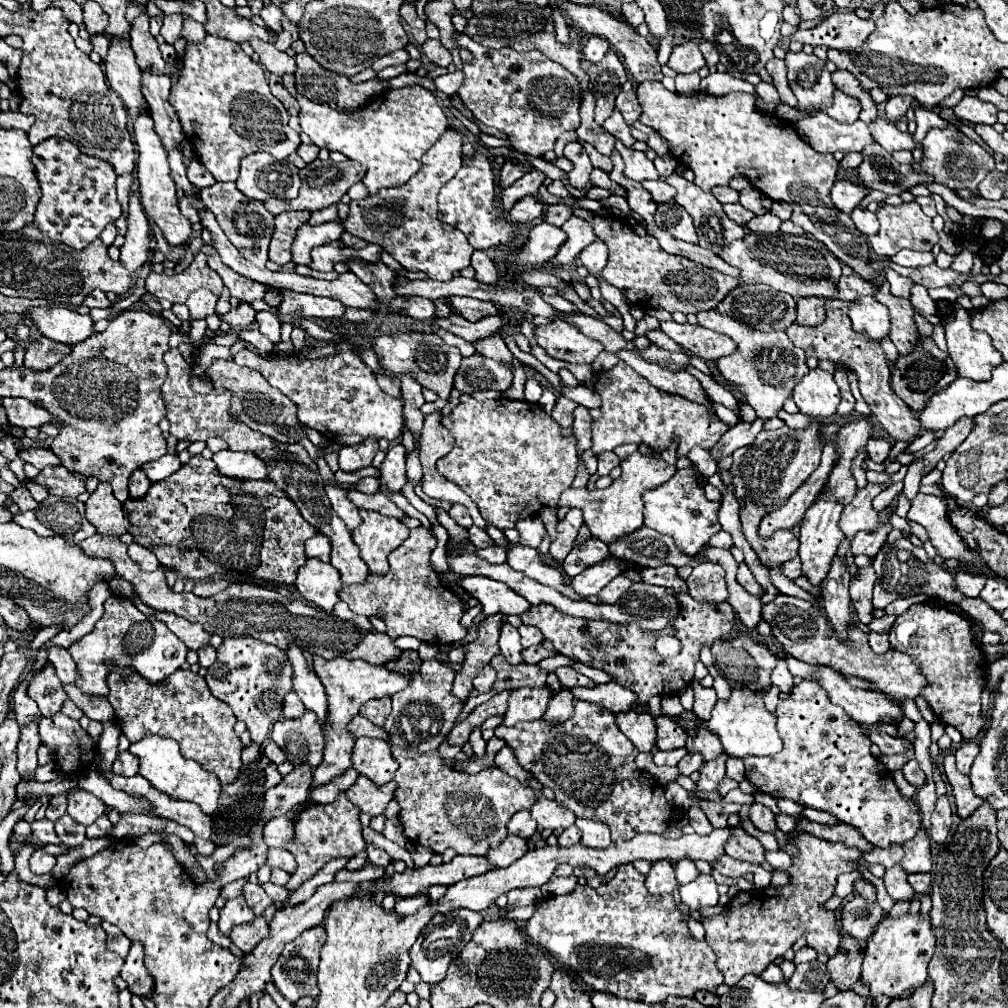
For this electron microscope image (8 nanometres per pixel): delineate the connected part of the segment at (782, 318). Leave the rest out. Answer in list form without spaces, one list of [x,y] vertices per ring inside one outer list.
[[[740,285],[732,289],[722,303],[718,303],[716,311],[726,313],[744,325],[752,325],[752,329],[758,331],[784,331],[796,319],[796,301],[788,293],[776,293],[766,285]]]

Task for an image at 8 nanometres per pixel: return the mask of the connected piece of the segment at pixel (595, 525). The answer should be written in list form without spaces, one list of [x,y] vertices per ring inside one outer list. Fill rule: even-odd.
[[[634,451],[632,455],[622,459],[620,467],[622,467],[622,475],[610,487],[594,490],[570,487],[560,495],[558,503],[560,507],[564,507],[564,505],[578,507],[584,513],[584,523],[588,525],[592,537],[596,537],[604,543],[612,543],[612,541],[620,539],[622,535],[628,535],[628,533],[636,531],[638,527],[642,527],[644,525],[642,523],[642,509],[644,509],[642,493],[666,483],[676,473],[676,465],[662,461],[656,453],[642,455],[640,451]]]

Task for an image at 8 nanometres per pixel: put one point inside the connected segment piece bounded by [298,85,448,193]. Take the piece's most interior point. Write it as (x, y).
(397, 128)

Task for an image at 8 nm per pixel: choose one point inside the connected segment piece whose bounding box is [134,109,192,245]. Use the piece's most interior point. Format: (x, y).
(157, 190)

